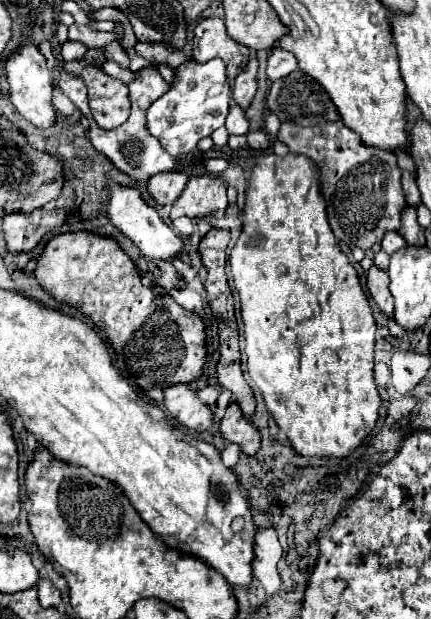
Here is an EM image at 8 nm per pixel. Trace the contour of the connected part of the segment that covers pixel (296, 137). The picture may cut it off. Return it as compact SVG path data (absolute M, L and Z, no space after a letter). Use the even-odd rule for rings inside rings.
M324 122L324 124L308 126L308 128L296 126L296 124L282 124L278 132L278 140L284 142L290 152L304 154L318 164L322 192L328 204L328 220L338 240L350 246L358 246L362 250L368 250L372 248L372 244L382 240L384 232L400 228L400 208L404 208L406 200L404 200L402 186L400 186L402 170L398 168L396 156L392 152L362 144L360 136L352 132L350 128L346 128L342 122Z

